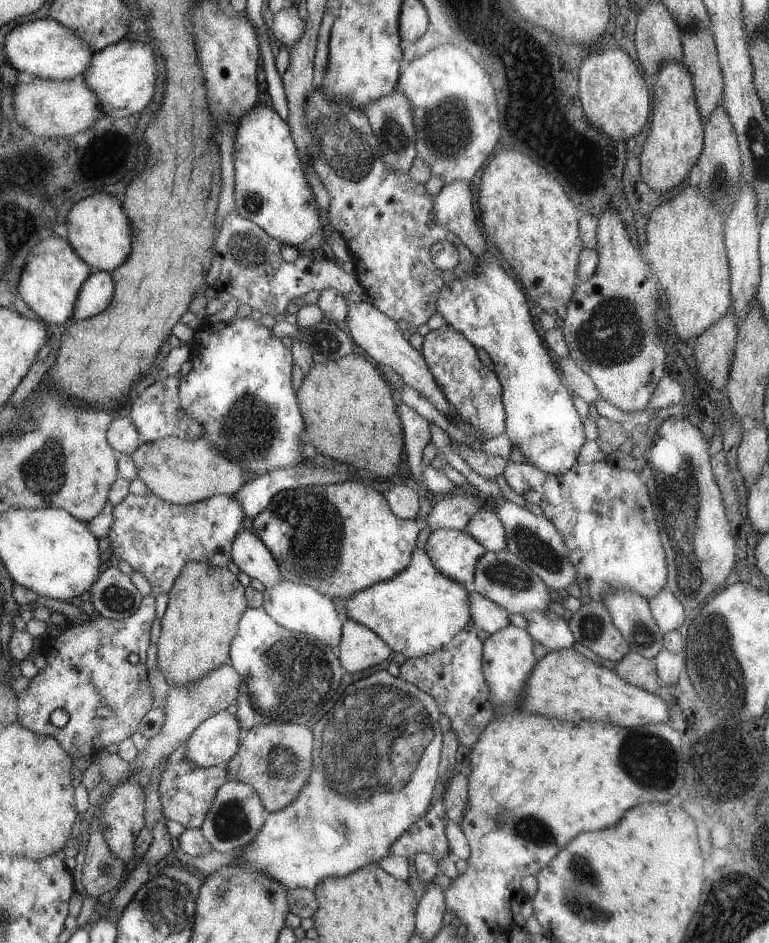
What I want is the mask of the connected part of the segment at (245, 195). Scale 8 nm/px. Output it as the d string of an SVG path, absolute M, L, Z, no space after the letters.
M257 105L252 109L246 110L235 122L235 130L234 130L234 138L233 138L233 151L232 151L232 160L233 160L233 178L234 178L234 187L233 187L233 202L234 209L236 210L236 214L240 217L246 218L260 226L271 238L278 240L280 244L285 244L287 246L292 246L297 250L314 250L319 247L321 244L321 240L323 240L323 236L327 236L323 234L323 226L321 226L321 220L319 220L318 213L318 204L315 204L315 198L313 198L313 193L310 187L310 184L307 182L307 177L304 170L300 165L300 158L296 151L296 145L292 141L292 136L289 132L289 128L287 128L288 124L285 122L281 122L281 118L277 116L277 112L273 112L271 108L267 108L266 105Z

